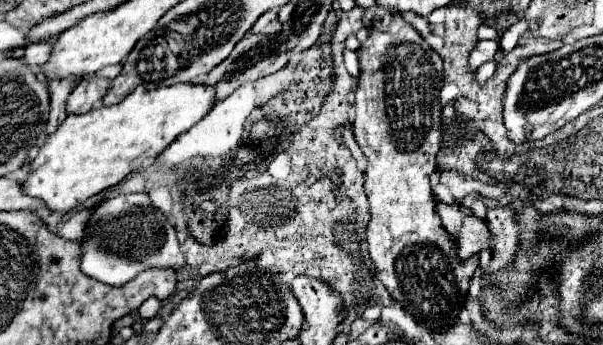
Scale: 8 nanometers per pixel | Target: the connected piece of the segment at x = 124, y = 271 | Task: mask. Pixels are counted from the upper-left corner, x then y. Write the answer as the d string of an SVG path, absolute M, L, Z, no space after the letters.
M147 193L117 195L103 201L87 225L81 271L97 281L121 287L149 267L185 267L185 257L179 249L175 229L159 209L151 207Z

